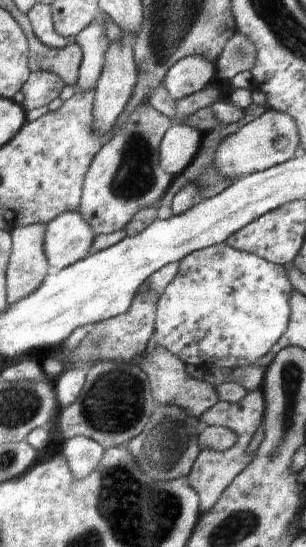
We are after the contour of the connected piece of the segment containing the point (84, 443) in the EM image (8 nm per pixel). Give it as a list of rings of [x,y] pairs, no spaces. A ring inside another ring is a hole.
[[[83,436],[63,439],[61,444],[62,454],[75,478],[87,477],[100,464],[103,457],[104,449],[95,440]]]

